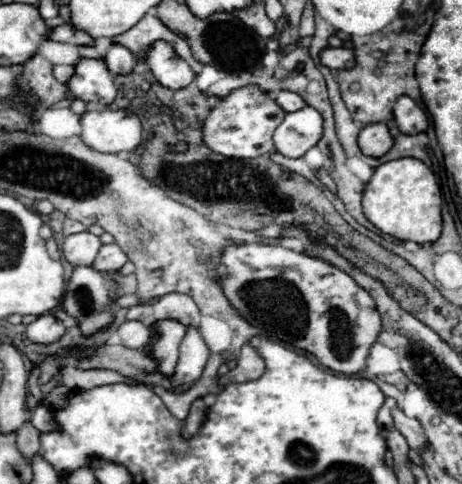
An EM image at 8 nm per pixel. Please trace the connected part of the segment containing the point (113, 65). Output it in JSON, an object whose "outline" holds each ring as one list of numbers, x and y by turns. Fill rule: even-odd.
{"outline":[[112,45,104,57,108,69,114,73,114,75,128,75,132,73,134,69,134,63,136,63,136,57,130,49,122,47,122,45]]}

